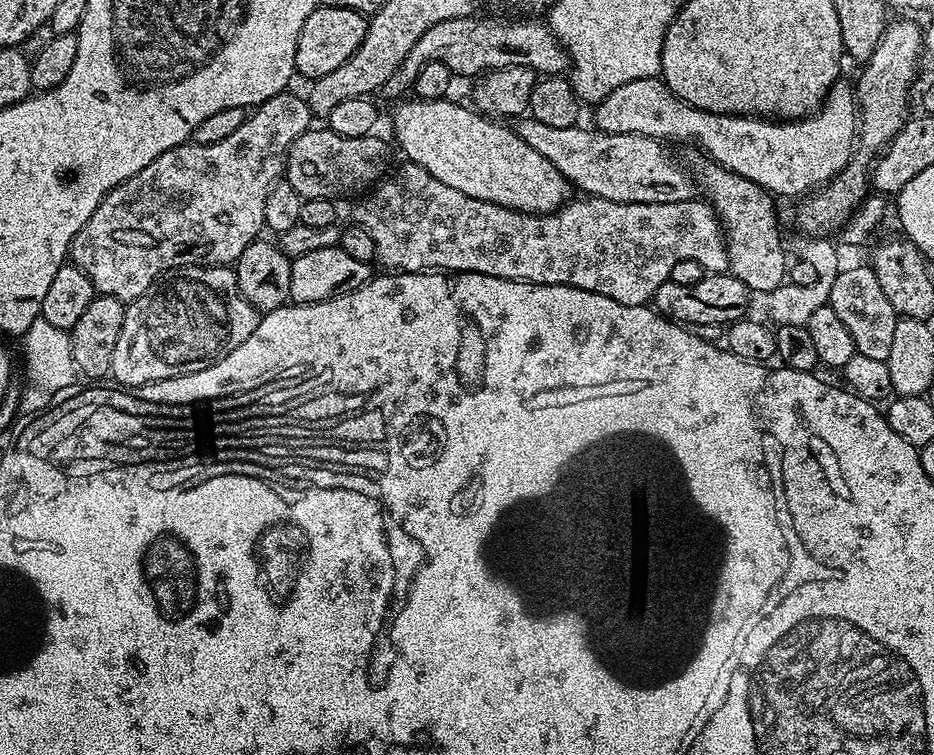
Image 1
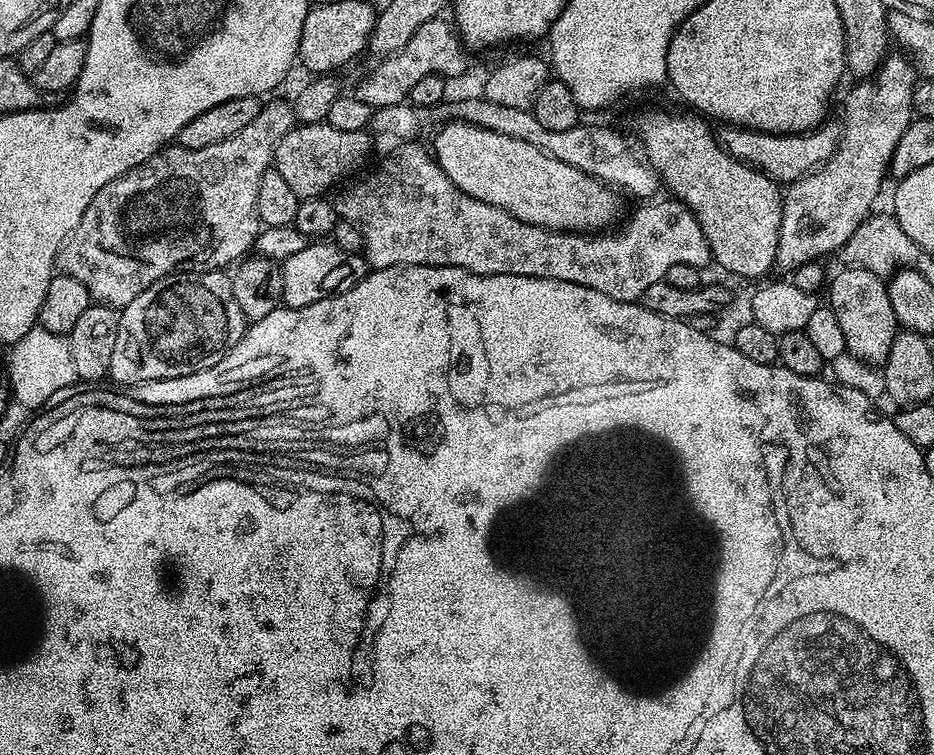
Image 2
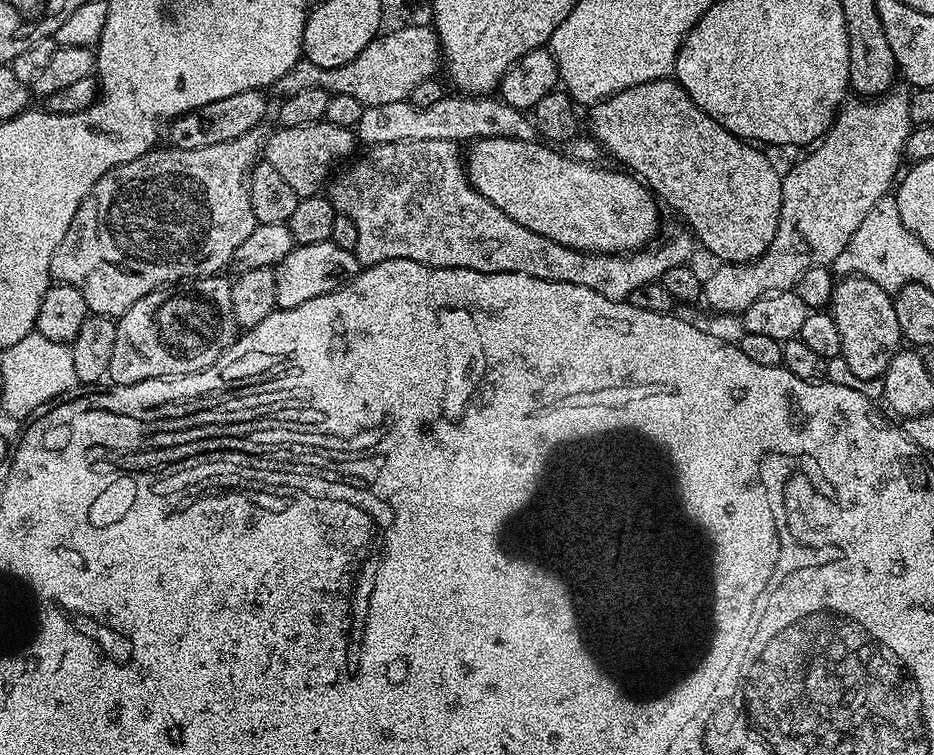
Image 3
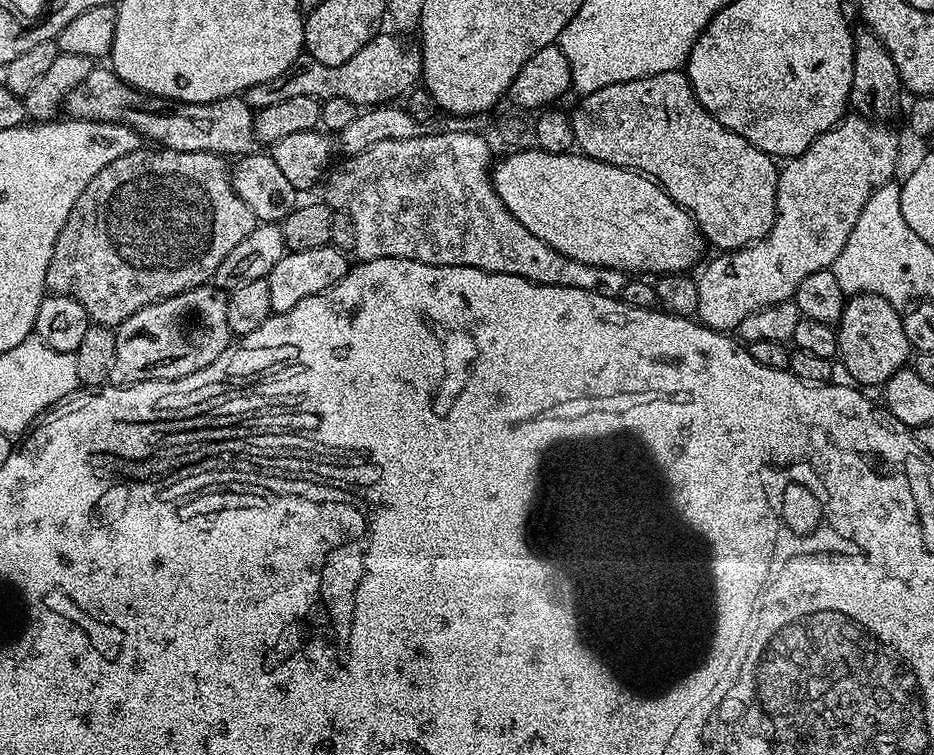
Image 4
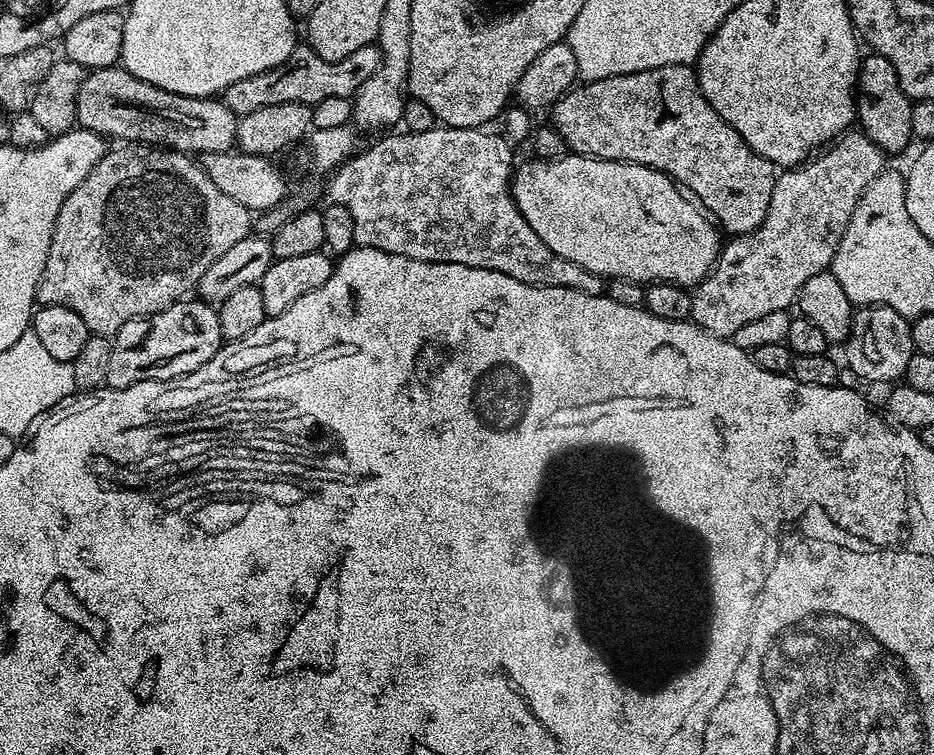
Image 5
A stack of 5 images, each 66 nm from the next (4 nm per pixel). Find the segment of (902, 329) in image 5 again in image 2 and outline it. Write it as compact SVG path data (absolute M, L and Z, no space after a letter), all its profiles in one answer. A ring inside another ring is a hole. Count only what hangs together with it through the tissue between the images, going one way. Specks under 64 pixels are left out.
M844 266L841 269L827 285L827 307L832 308L838 317L838 327L846 338L847 353L866 364L882 366L898 331L887 283L878 274L859 266Z

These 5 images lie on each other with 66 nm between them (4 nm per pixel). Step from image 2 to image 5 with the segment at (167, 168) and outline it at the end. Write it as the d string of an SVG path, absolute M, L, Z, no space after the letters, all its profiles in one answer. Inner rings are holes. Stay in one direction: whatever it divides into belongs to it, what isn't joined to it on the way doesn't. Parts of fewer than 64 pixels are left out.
M124 142L118 147L121 148L109 147L104 157L92 167L88 177L62 202L62 210L56 219L54 234L50 242L50 254L46 254L46 270L42 270L42 278L36 291L36 299L41 305L66 306L74 310L74 314L78 314L82 322L86 322L91 335L109 338L115 336L119 328L126 326L126 322L136 320L139 316L153 316L166 310L176 301L185 299L195 289L202 274L210 270L210 262L222 258L222 254L226 254L226 250L230 250L234 242L242 242L242 238L250 235L250 229L254 224L248 209L234 202L230 194L222 194L222 190L218 190L218 186L210 182L208 173L191 155L144 143Z

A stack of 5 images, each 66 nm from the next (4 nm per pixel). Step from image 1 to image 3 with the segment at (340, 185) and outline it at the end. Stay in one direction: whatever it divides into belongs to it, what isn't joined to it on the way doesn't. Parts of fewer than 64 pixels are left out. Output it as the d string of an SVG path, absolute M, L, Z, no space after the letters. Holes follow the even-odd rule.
M320 121L300 127L277 127L265 139L262 158L277 171L301 199L317 195L329 179L332 166L346 158L349 159L358 141L355 133L346 127L334 126L328 121Z

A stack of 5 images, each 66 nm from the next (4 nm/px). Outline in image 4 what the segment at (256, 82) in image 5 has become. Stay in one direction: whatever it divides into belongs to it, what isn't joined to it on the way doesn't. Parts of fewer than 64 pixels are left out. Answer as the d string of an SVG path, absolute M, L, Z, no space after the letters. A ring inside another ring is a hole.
M377 34L373 40L366 42L366 46L362 46L362 50L358 50L358 54L354 54L354 58L342 62L342 66L326 66L326 62L318 62L307 54L301 55L278 79L248 89L243 93L243 100L253 110L295 96L309 96L321 102L330 98L346 98L346 102L357 106L380 106L395 101L411 92L421 79L421 56L415 47L407 48L399 35L389 35Z

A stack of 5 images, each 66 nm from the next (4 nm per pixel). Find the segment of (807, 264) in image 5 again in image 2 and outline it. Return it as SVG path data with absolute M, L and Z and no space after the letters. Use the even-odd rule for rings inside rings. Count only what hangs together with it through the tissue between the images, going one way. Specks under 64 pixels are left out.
M889 54L884 57L880 68L867 78L861 79L848 92L844 100L844 120L840 134L840 147L836 153L814 172L794 180L787 185L784 197L784 217L778 238L776 264L791 270L811 260L820 262L831 252L839 253L845 242L862 226L867 216L873 215L876 199L880 196L880 187L884 184L884 175L889 175L892 166L894 146L898 138L911 126L914 119L912 99L918 83L918 73L911 60L903 54Z

